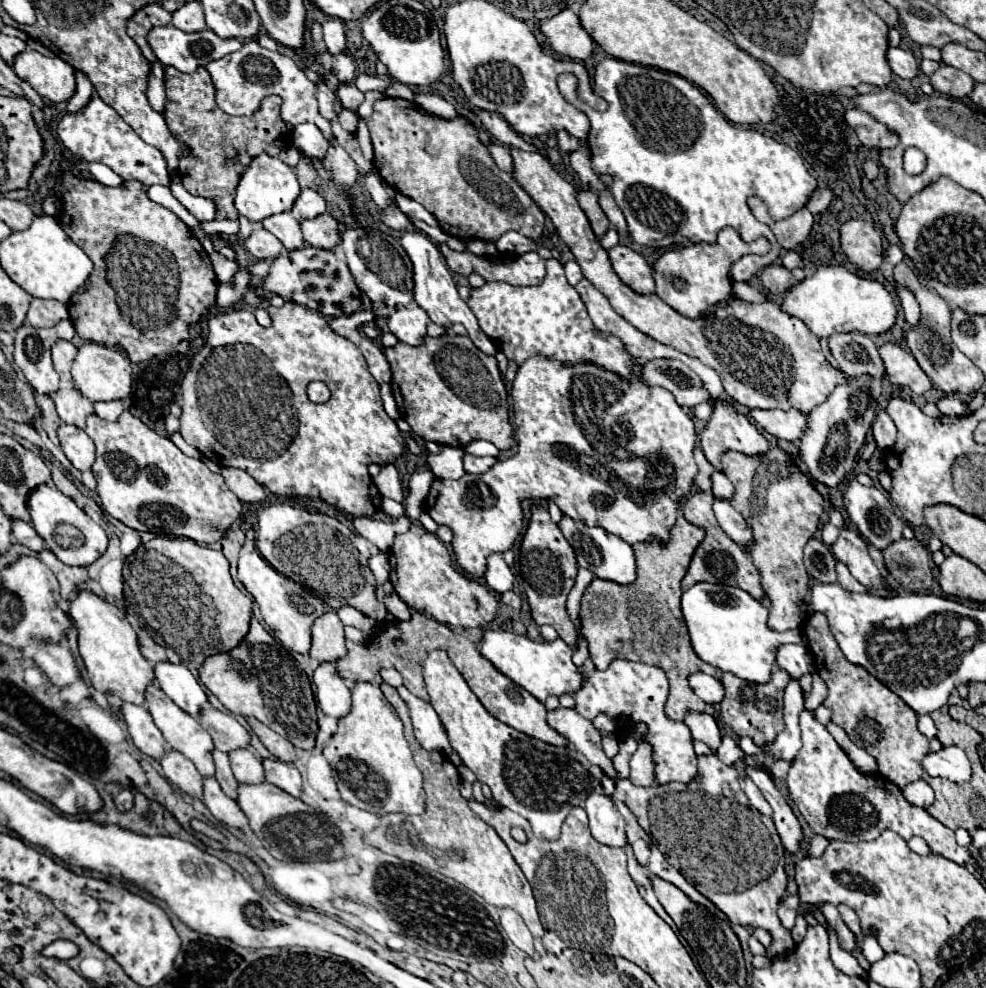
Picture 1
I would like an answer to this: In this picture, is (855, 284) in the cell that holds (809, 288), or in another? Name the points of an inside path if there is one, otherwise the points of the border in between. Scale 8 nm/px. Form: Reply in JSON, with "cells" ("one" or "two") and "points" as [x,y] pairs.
{"cells":"one","points":[[832,293]]}

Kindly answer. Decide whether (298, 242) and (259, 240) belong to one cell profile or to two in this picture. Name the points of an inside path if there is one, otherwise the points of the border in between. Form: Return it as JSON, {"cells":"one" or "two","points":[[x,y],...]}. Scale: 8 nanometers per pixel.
{"cells":"two","points":[[260,224],[264,229],[278,237],[285,250]]}

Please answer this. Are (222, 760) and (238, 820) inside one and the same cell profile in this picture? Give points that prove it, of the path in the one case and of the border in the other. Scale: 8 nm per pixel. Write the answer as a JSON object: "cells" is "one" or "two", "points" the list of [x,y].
{"cells":"two","points":[[215,777],[218,780],[218,783],[220,784],[222,791],[228,797],[230,797],[230,799],[237,800]]}

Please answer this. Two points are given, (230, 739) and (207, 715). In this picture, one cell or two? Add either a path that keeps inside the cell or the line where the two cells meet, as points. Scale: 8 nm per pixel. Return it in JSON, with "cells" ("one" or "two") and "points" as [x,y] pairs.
{"cells":"one","points":[[222,727]]}

